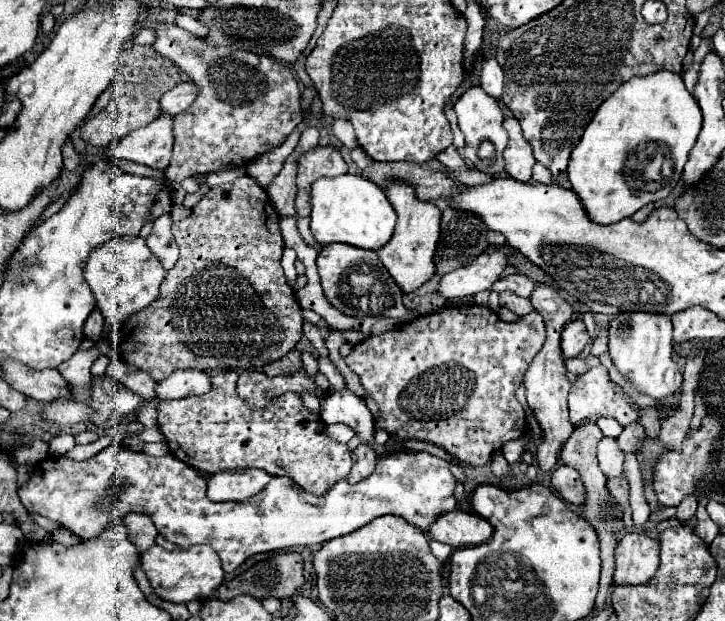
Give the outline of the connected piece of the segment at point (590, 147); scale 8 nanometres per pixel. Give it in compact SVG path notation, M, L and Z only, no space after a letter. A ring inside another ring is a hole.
M656 72L652 76L636 76L628 80L628 84L622 84L596 110L596 116L586 126L582 140L570 154L568 180L584 204L588 218L598 224L620 222L624 216L630 218L642 206L666 198L682 178L684 164L698 140L700 128L702 112L694 96L686 90L682 76L672 72ZM650 142L668 146L670 158L674 162L670 180L652 192L646 188L638 190L624 180L624 164L628 160L628 152Z

